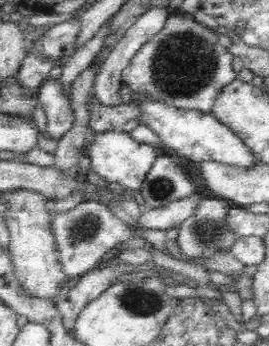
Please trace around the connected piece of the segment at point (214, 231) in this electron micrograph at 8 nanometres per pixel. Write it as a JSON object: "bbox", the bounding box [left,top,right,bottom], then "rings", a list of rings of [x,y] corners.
{"bbox":[178,194,235,258],"rings":[[[203,194],[197,213],[181,223],[178,242],[187,256],[207,258],[218,249],[230,249],[235,237],[225,228],[223,219],[229,203]]]}

